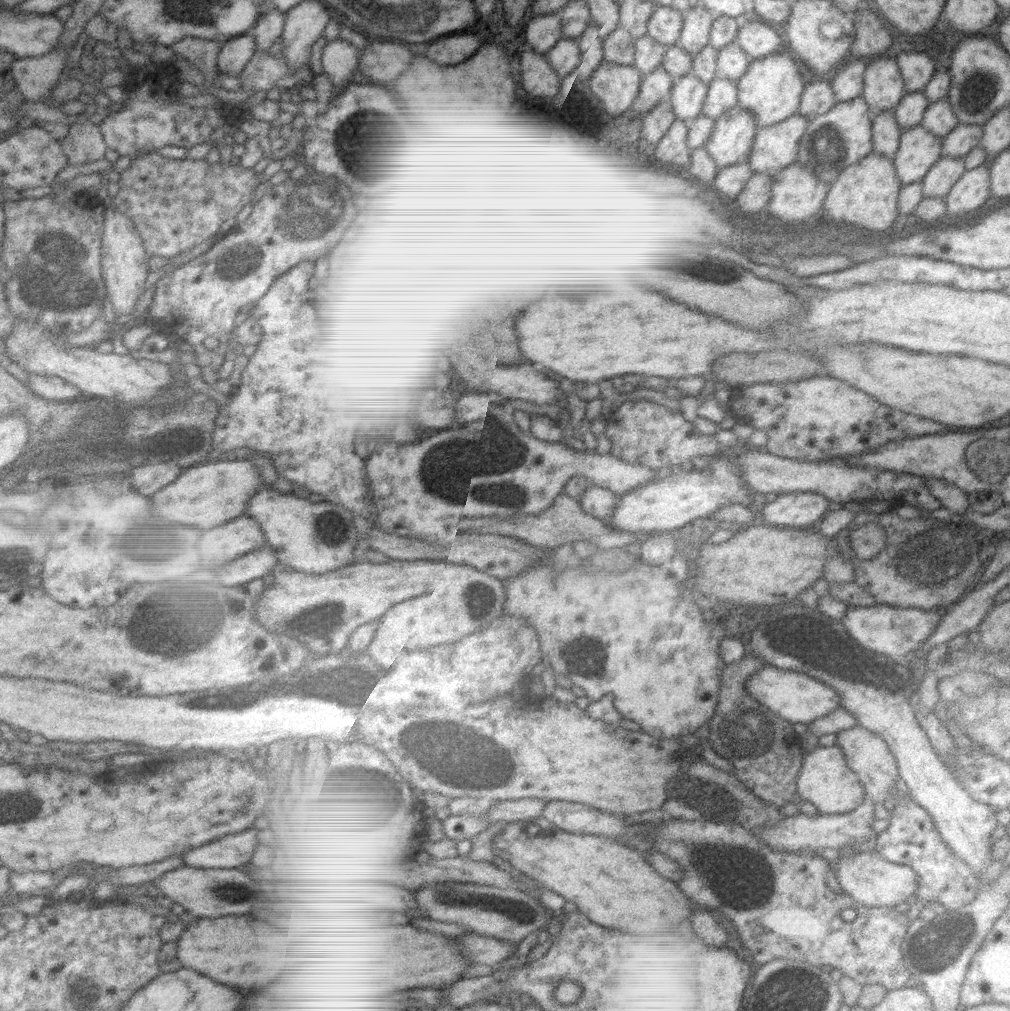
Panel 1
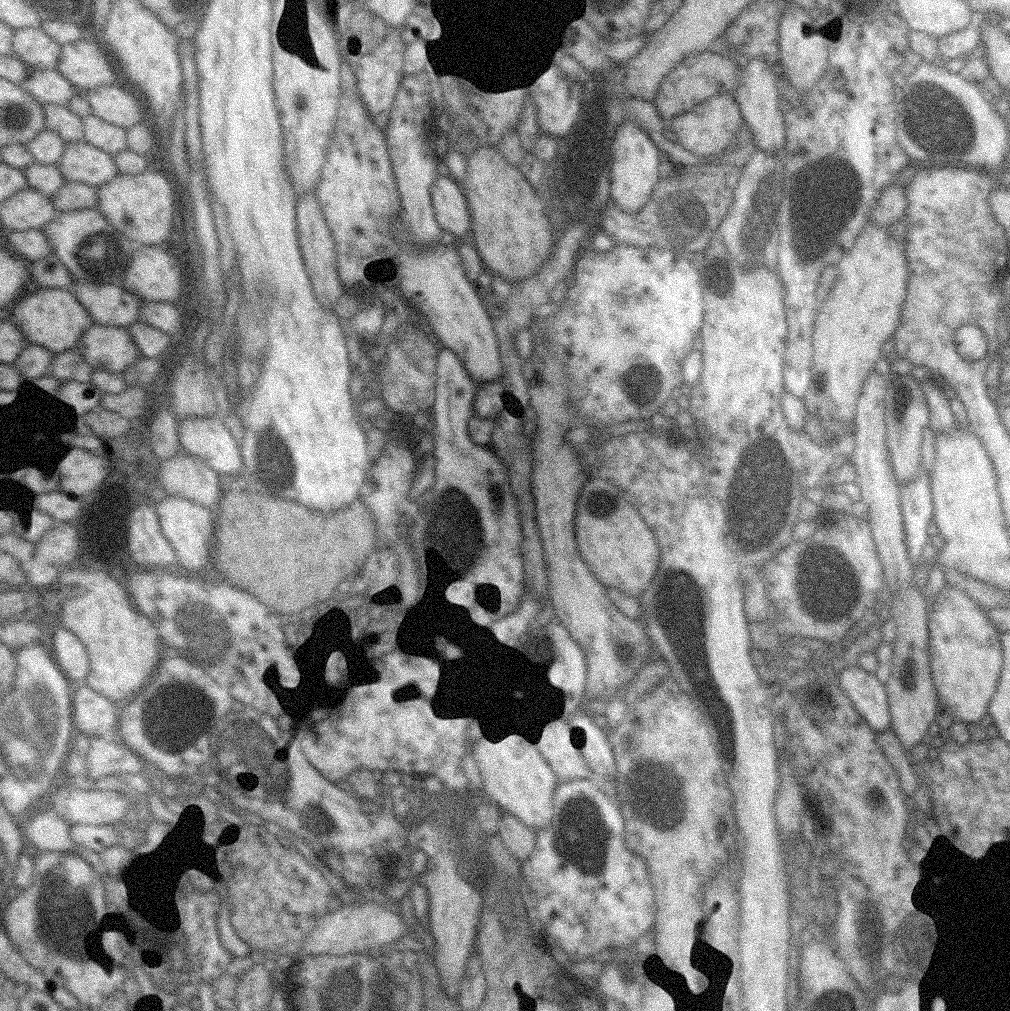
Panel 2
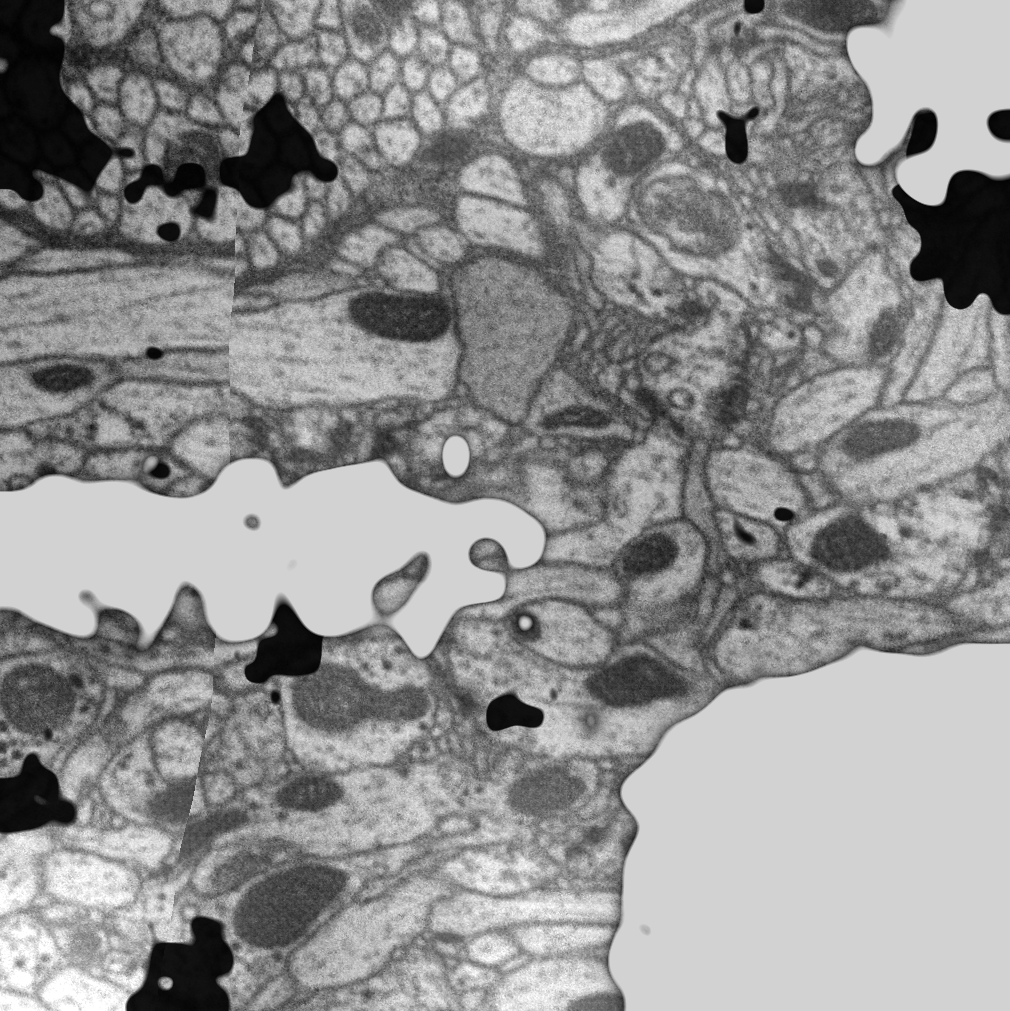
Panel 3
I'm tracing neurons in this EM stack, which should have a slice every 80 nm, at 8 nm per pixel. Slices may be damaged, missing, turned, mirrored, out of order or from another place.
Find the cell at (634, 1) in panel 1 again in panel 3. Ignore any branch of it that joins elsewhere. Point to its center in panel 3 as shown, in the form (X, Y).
(384, 71)

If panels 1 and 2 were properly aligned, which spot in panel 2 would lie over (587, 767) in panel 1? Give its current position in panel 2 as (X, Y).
(747, 367)

